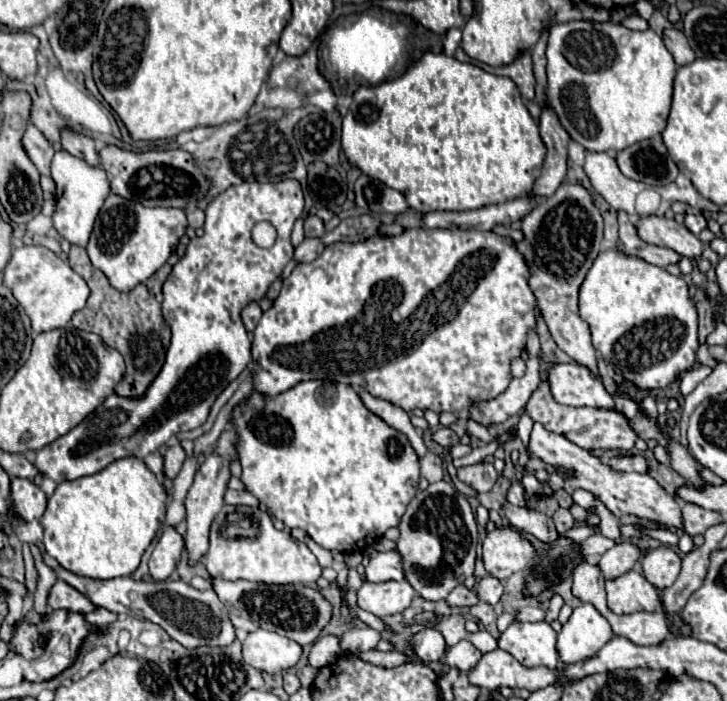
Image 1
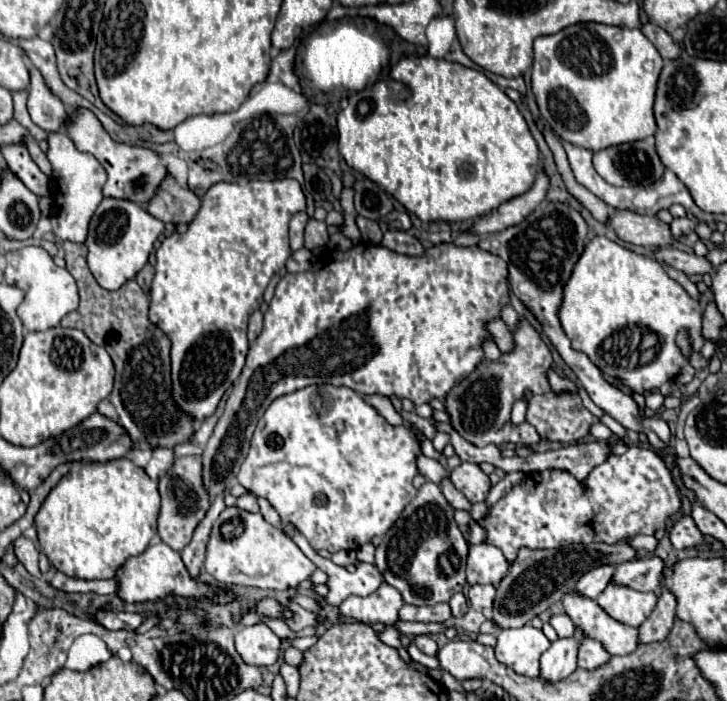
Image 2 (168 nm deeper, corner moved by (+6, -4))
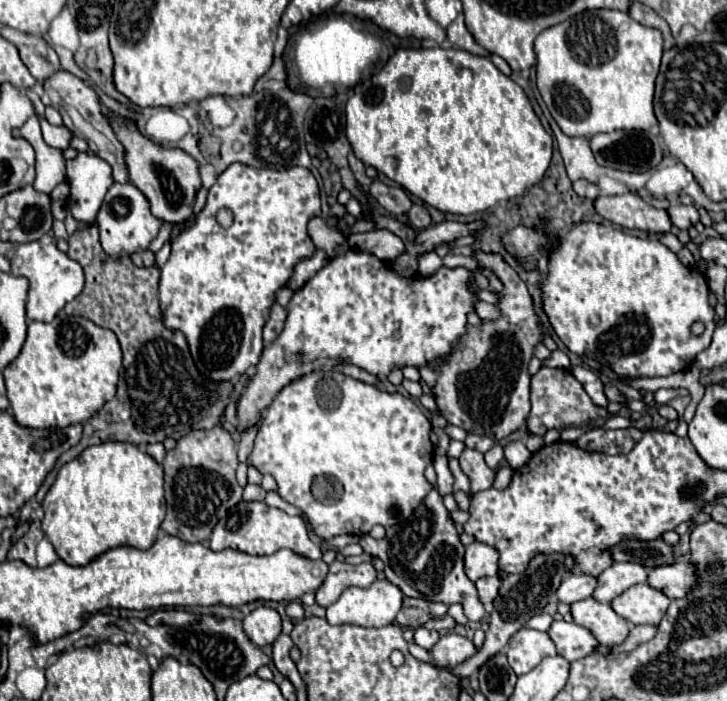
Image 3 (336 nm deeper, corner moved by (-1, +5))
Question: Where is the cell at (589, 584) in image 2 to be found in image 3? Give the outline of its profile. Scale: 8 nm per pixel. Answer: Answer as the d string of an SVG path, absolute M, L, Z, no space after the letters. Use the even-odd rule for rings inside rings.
M568 576L556 590L556 596L564 604L574 604L578 600L590 598L592 588L596 588L596 578L592 576Z

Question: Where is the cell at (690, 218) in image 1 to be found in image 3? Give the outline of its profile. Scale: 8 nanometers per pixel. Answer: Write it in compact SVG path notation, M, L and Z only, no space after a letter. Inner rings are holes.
M672 204L668 208L668 216L672 220L672 224L680 230L688 230L690 226L694 226L700 218L694 206L684 206L684 204Z

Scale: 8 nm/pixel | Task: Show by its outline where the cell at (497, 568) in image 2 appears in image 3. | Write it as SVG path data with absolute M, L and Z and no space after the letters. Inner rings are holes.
M468 544L464 554L464 572L466 576L476 582L482 576L496 576L498 574L498 556L494 548L486 544Z

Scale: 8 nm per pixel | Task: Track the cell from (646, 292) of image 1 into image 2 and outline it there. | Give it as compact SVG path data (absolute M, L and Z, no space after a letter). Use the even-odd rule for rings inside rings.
M595 237L589 241L585 253L579 257L573 269L573 277L569 279L569 285L565 285L559 319L565 335L571 339L573 349L587 353L605 375L617 377L635 393L659 389L663 383L677 377L683 365L689 363L689 357L677 345L677 335L681 329L687 329L693 351L699 351L705 343L701 337L699 303L677 281L673 281L657 261L645 255L637 255L607 237Z

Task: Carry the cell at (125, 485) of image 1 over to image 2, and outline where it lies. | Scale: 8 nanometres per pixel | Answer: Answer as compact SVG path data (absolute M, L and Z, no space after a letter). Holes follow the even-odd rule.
M121 457L117 461L71 467L71 471L51 489L43 501L35 517L35 527L39 535L39 547L57 571L75 579L113 579L129 557L137 557L147 549L157 533L157 517L158 481L153 481L127 457Z

